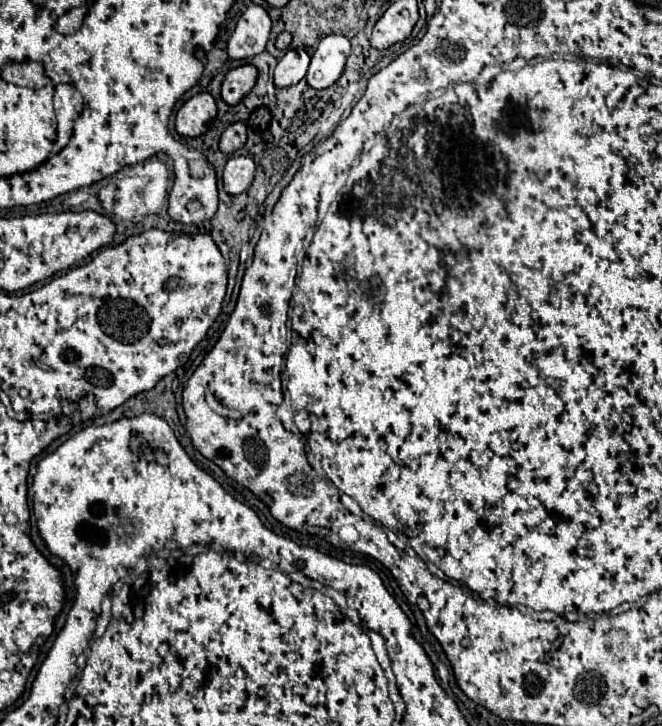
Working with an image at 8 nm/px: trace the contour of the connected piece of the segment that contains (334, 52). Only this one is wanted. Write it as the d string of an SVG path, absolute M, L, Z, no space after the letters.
M326 35L312 55L312 63L306 73L306 81L314 89L326 89L334 85L350 55L350 41L344 35Z

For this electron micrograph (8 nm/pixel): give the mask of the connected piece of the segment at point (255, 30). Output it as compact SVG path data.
M250 5L240 17L236 31L228 41L228 55L232 59L250 59L264 51L270 37L272 21L264 7Z

